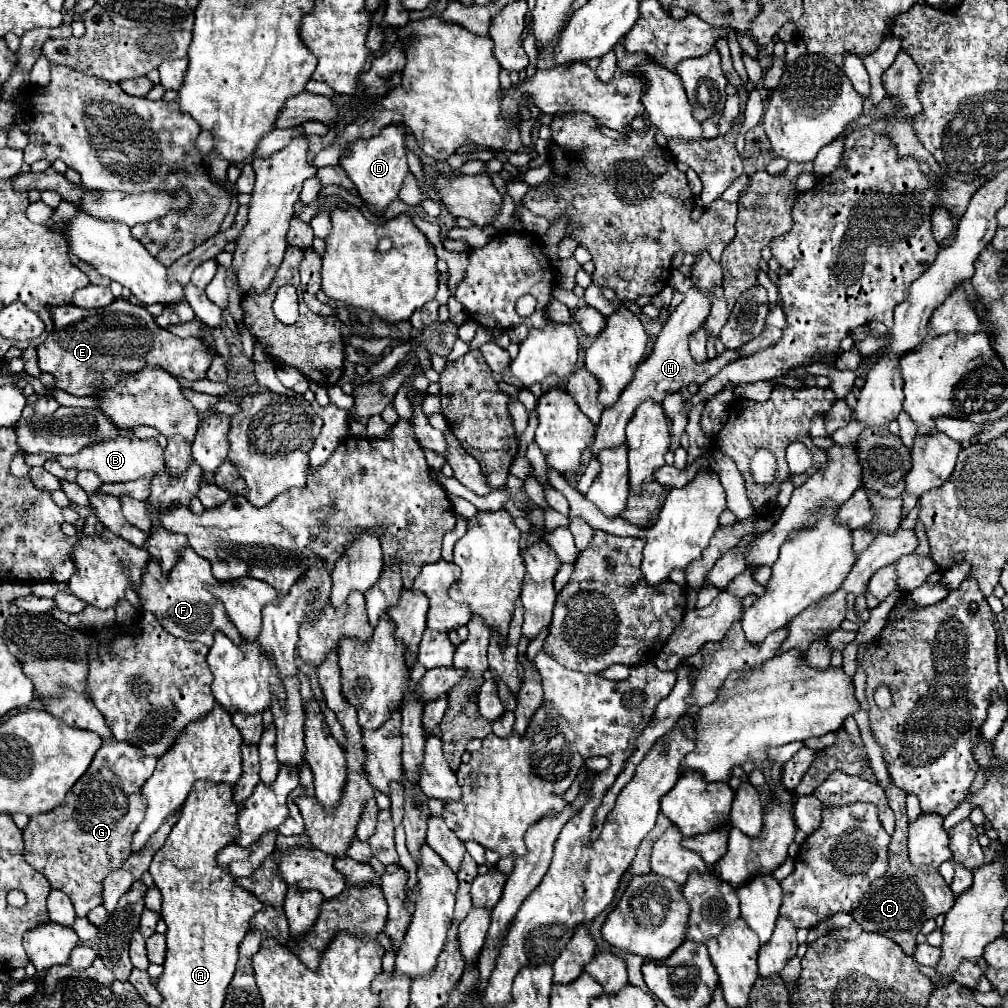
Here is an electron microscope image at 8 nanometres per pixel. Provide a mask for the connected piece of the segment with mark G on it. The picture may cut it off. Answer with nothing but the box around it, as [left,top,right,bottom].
[24,738,156,916]

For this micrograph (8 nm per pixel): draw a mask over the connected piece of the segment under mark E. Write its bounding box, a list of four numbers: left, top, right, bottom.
[38,302,212,396]

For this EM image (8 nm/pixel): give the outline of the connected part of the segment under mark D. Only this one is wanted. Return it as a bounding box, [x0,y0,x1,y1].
[340,124,408,216]

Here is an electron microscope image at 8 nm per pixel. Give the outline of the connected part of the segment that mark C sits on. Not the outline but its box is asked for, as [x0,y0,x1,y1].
[850,782,954,952]

